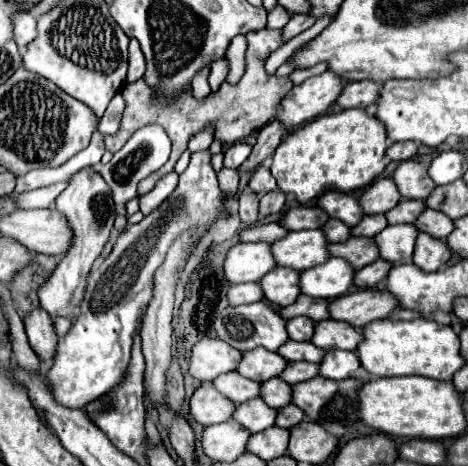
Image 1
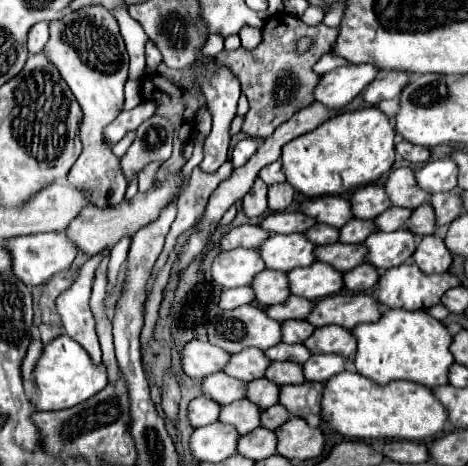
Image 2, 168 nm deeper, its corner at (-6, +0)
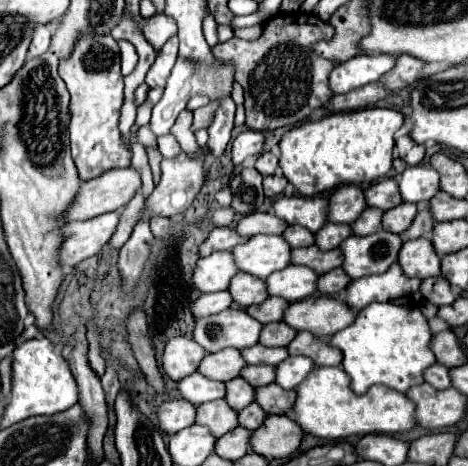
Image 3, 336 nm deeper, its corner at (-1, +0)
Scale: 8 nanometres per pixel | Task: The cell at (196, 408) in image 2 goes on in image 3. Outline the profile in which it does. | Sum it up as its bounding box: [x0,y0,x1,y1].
[158,400,196,434]

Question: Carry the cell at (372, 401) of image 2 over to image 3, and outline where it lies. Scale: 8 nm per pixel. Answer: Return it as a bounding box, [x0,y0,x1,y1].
[292,368,416,440]

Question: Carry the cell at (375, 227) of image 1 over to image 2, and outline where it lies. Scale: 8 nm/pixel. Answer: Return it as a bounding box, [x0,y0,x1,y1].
[339,218,375,244]

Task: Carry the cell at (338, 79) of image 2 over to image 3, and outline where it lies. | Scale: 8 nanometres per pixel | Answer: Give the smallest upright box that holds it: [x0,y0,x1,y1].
[328,54,396,94]

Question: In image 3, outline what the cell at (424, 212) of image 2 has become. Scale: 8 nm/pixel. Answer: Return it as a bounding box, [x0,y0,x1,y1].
[382,202,418,234]

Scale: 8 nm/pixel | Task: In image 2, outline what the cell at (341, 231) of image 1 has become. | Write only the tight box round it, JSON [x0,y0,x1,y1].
[307,224,339,244]

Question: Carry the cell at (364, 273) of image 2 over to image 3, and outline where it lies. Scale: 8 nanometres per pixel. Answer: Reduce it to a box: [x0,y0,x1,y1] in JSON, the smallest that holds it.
[318,268,350,294]

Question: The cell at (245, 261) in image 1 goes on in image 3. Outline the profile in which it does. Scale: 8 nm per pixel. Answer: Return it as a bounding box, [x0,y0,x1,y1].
[192,252,238,292]

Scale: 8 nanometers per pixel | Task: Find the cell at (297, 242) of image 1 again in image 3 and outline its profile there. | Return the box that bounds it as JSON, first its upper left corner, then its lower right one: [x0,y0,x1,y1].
[232,234,292,278]

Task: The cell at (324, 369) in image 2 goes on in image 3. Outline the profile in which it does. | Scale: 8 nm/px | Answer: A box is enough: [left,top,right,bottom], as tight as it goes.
[276,356,316,388]

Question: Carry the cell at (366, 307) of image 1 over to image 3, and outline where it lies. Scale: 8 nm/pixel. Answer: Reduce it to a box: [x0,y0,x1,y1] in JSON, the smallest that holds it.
[284,294,356,338]

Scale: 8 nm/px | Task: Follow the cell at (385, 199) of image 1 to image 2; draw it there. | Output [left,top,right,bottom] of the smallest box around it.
[351,184,391,220]

